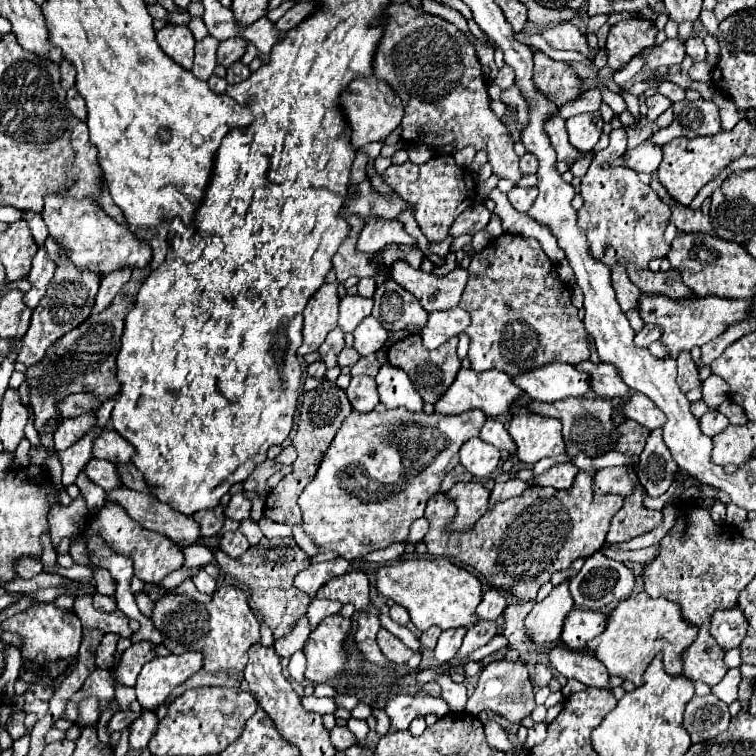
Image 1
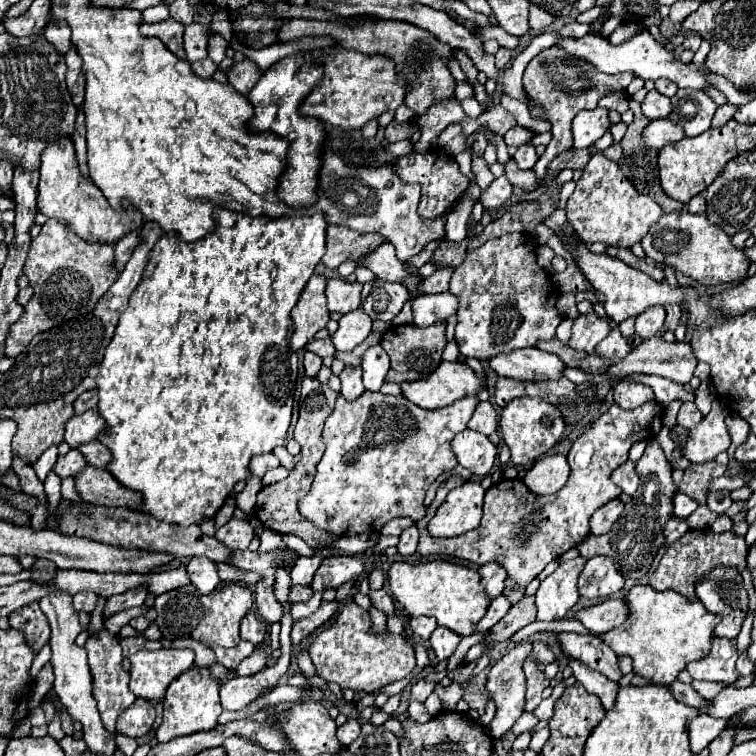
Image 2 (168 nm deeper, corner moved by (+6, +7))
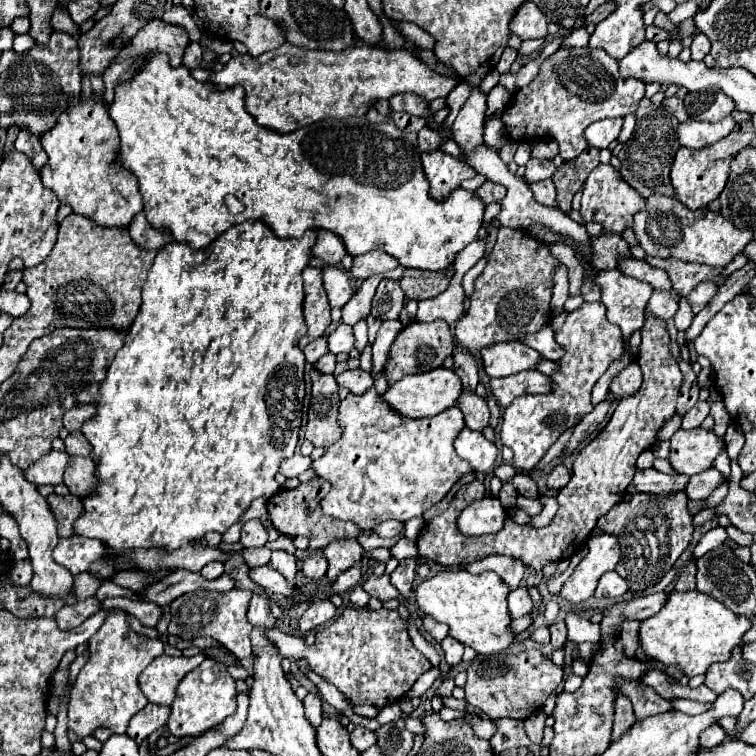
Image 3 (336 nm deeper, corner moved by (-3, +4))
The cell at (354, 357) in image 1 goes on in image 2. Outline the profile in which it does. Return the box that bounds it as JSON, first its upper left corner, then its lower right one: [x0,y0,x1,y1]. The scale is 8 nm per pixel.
[305,338,335,358]

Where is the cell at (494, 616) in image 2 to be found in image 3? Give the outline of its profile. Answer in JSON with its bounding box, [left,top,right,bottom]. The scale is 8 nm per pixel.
[508,587,532,619]

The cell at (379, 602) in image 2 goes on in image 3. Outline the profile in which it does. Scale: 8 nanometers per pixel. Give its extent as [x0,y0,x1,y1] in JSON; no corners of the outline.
[362,575,398,601]

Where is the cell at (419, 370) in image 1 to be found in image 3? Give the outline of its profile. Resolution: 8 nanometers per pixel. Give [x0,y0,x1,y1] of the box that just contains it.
[386,321,454,385]

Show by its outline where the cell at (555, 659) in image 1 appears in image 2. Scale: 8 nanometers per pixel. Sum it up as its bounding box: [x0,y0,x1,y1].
[569,660,619,710]

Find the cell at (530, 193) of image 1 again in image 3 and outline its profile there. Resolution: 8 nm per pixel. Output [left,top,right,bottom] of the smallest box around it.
[476,181,506,205]

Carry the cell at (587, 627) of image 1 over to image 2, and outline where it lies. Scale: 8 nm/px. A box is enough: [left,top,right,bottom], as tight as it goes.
[575,598,627,634]

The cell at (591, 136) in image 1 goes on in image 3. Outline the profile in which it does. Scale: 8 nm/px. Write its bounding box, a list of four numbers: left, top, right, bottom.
[584,117,622,149]

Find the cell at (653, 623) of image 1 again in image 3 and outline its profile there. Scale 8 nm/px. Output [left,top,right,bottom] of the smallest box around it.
[640,591,750,677]

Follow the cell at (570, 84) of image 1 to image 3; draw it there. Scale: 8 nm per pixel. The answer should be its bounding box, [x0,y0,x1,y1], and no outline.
[502,49,644,161]

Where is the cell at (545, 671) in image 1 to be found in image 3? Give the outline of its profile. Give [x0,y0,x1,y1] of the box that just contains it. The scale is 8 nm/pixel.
[550,621,566,649]

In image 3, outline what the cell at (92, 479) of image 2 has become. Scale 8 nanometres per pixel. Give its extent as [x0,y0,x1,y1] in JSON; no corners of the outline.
[64,457,96,497]

